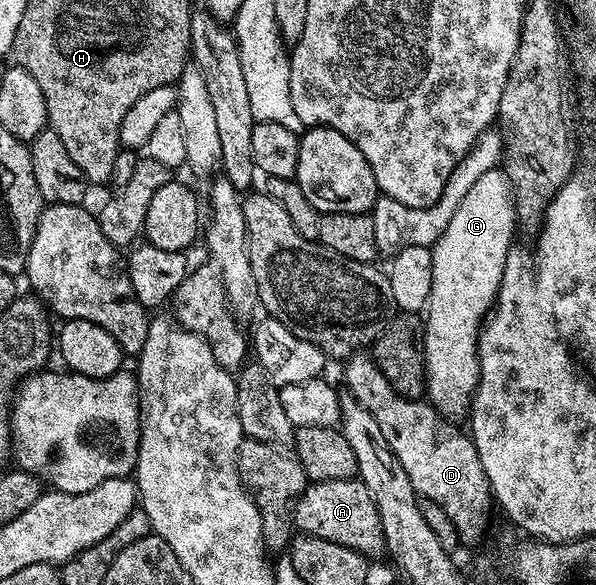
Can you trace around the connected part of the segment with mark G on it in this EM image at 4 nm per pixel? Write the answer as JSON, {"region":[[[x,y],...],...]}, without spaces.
{"region":[[[502,167],[485,170],[469,194],[465,194],[461,206],[449,226],[437,238],[431,248],[433,258],[433,290],[427,299],[425,323],[423,326],[423,366],[425,369],[425,396],[429,403],[444,418],[468,415],[471,399],[475,397],[475,387],[479,384],[479,330],[485,317],[490,313],[495,297],[499,295],[499,284],[503,280],[503,271],[507,265],[507,254],[512,251],[511,239],[517,233],[515,202],[511,194],[511,183]]]}

